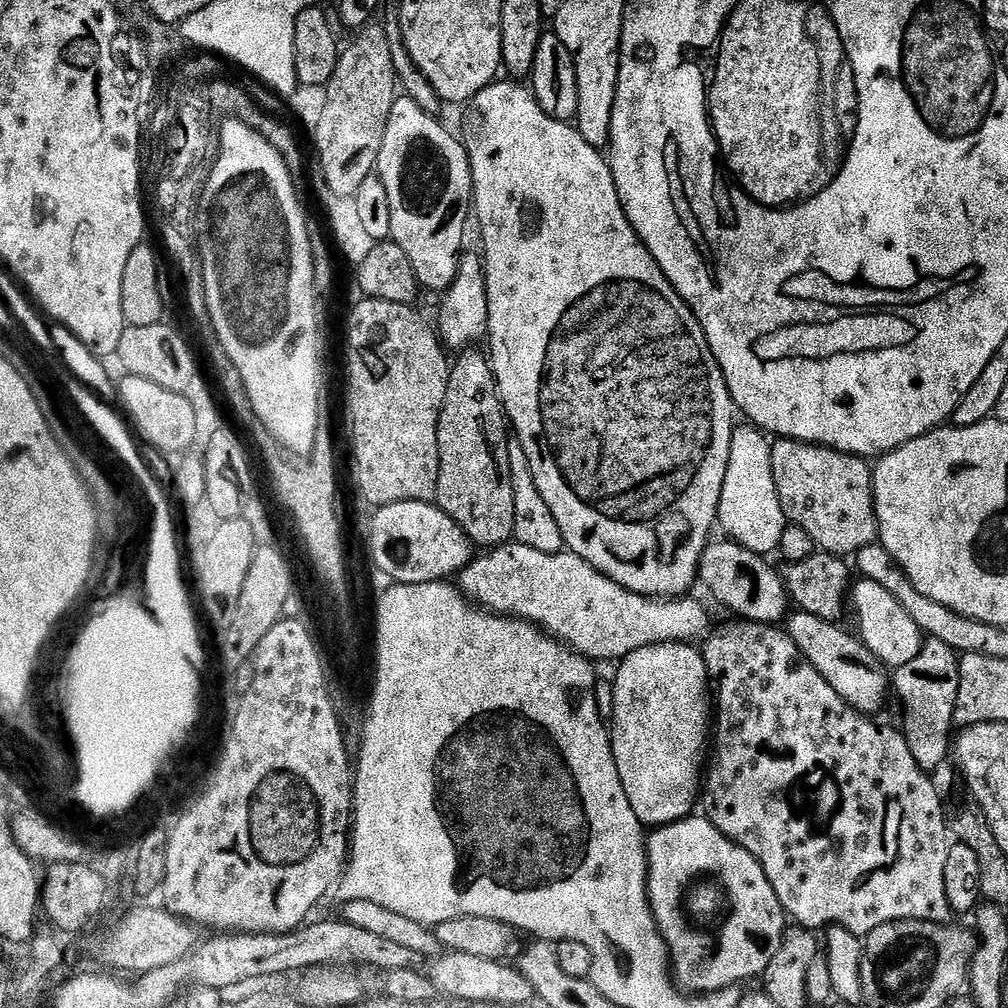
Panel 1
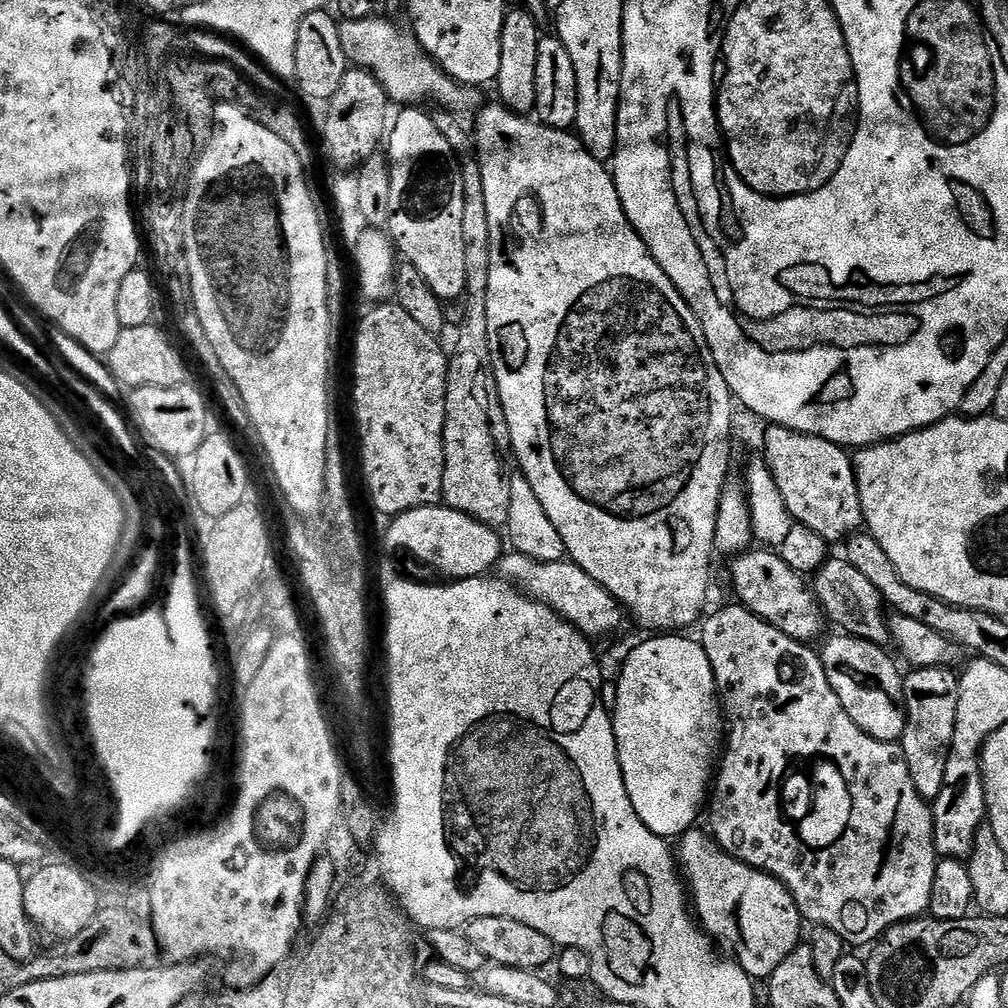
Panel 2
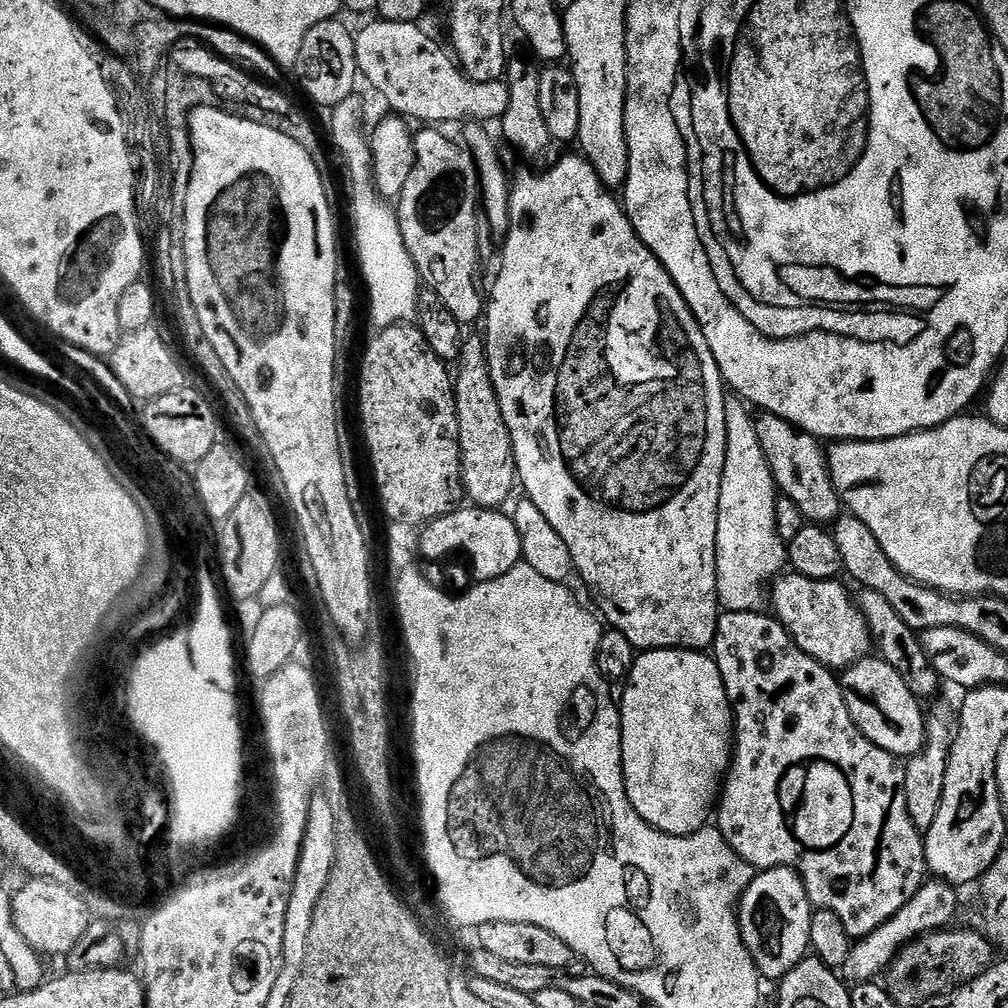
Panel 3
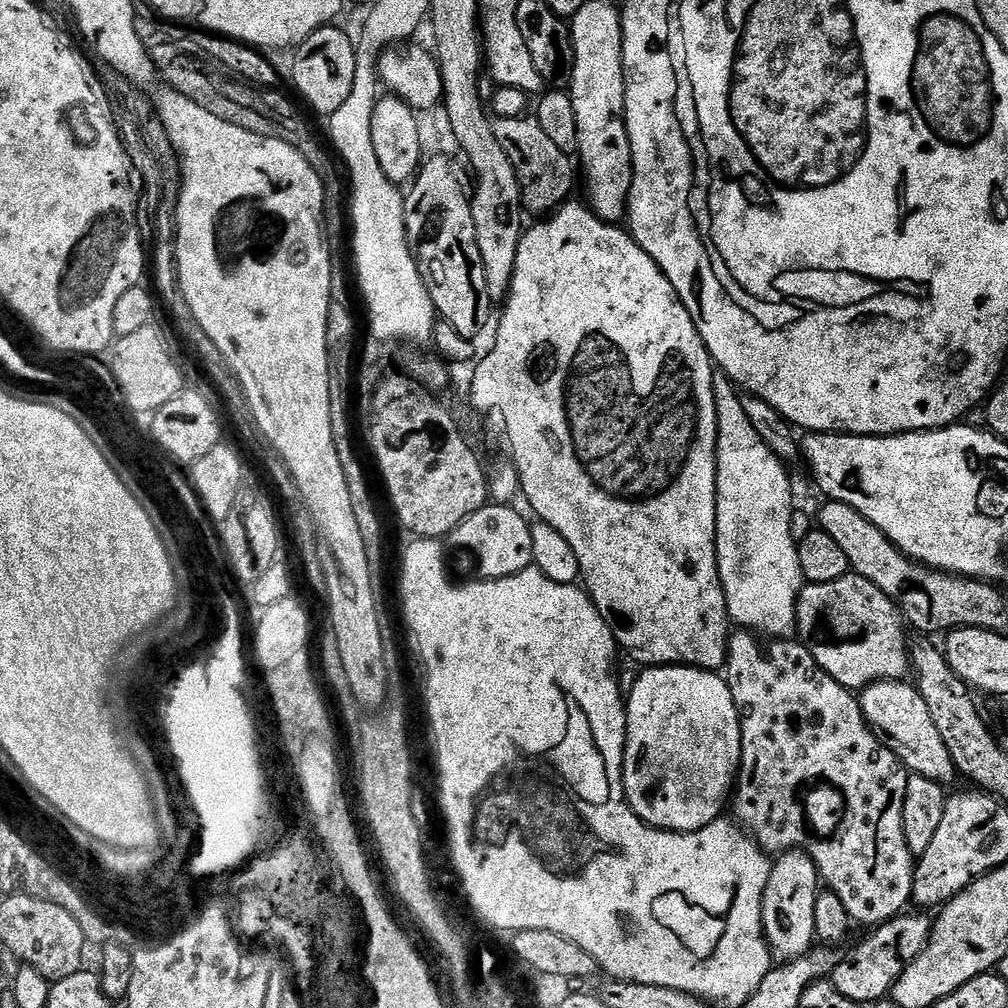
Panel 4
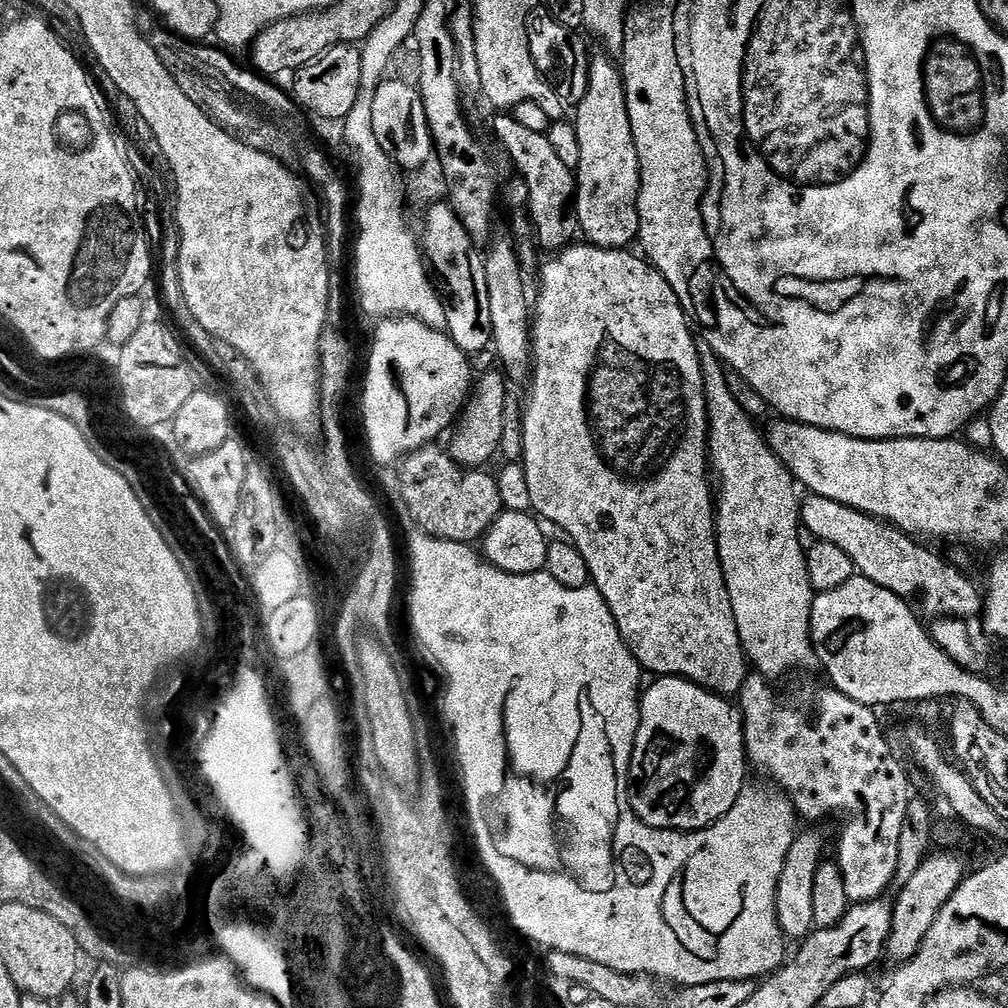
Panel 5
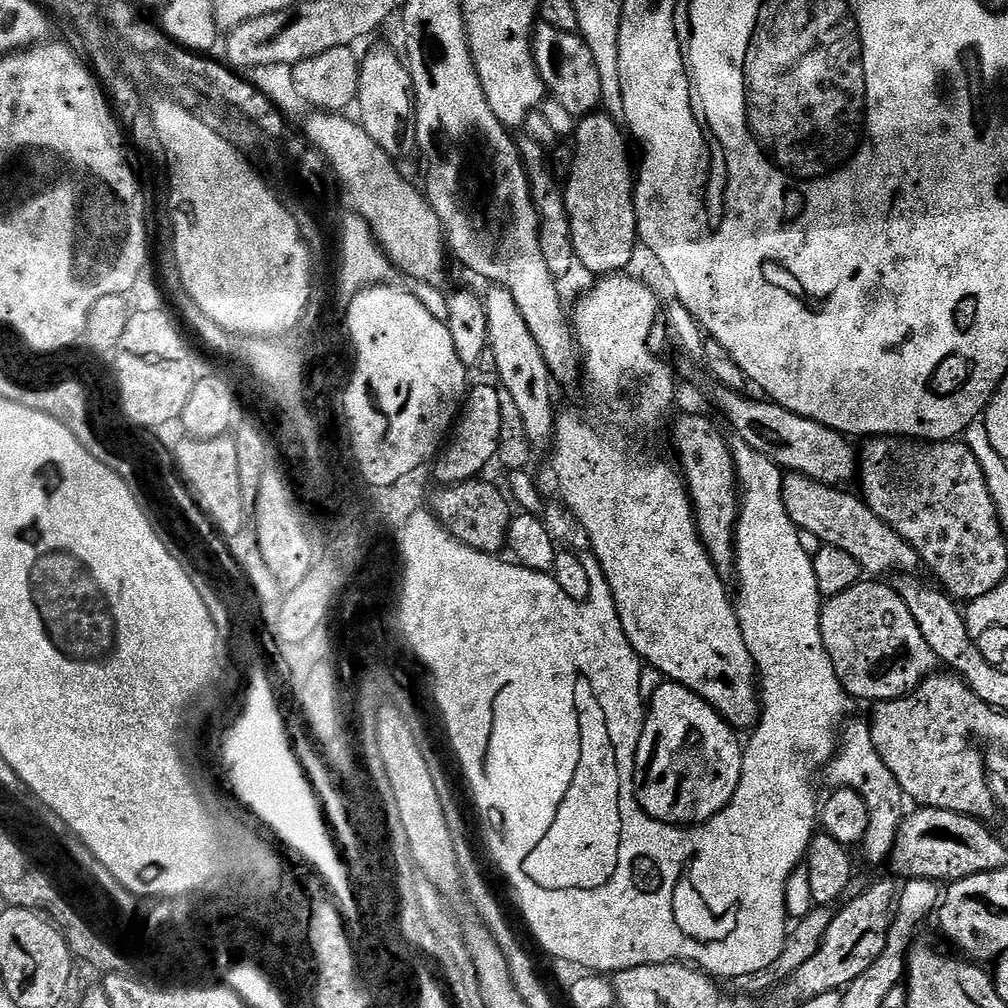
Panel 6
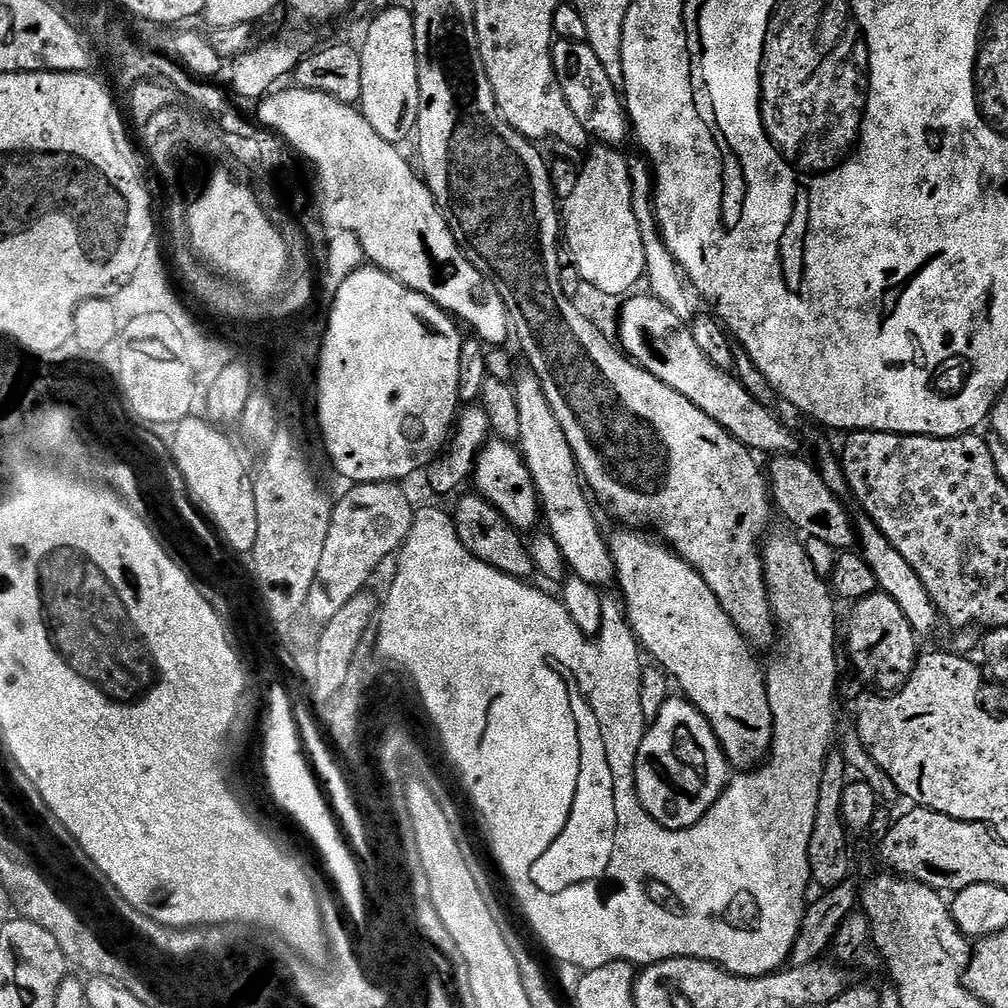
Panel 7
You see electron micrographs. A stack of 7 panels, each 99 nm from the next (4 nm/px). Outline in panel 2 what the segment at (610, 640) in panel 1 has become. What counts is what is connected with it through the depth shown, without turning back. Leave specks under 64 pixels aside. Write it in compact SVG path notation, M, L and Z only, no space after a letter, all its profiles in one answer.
M509 551L501 555L498 576L519 588L523 595L531 596L539 604L552 608L589 638L608 636L611 632L618 631L624 620L626 621L626 612L620 607L620 603L601 584L594 582L594 578L590 578L586 570L567 559L558 562L534 562L534 558L526 558L526 554Z

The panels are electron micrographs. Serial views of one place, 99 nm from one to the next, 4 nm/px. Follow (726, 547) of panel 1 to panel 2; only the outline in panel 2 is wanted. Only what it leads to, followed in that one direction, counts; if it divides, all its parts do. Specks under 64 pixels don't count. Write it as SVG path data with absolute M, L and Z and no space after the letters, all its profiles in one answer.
M749 550L735 557L736 565L732 568L732 588L736 591L735 599L749 608L758 618L770 622L790 638L801 642L812 642L812 639L826 625L826 615L816 601L816 594L806 583L799 572L790 570L786 562L775 551Z

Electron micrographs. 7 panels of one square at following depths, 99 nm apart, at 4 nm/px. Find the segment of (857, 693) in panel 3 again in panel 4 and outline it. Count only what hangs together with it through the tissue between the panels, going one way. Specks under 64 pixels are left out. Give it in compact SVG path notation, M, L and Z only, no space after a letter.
M880 680L863 689L858 699L870 730L903 762L909 773L936 780L943 786L948 786L952 779L957 779L958 773L950 758L950 750L946 750L942 734L938 734L938 729L930 718L926 698L922 698L915 686L904 680Z

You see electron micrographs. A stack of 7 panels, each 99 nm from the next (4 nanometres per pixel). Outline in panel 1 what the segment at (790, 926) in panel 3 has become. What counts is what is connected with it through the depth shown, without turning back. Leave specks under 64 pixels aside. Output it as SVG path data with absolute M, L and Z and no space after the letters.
M693 814L686 817L685 820L678 820L673 824L662 824L653 827L647 833L646 847L648 850L648 901L652 907L652 916L656 920L658 930L664 939L664 945L668 947L670 976L675 987L688 994L703 994L706 992L719 992L721 988L740 986L743 980L748 980L751 976L763 977L773 949L777 947L781 938L783 938L786 927L786 913L784 907L778 902L778 894L774 894L774 886L770 886L760 863L746 850L742 850L742 846L738 846L733 840L726 838L726 834L722 834L722 830L718 830L718 826L714 826L703 814Z

